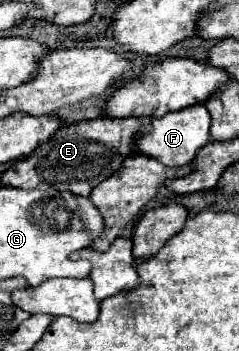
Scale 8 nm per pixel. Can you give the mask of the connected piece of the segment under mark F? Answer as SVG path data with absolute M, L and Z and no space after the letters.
M205 105L185 107L183 111L173 111L171 115L153 119L151 125L139 133L139 139L135 141L135 145L139 153L155 157L167 167L183 167L193 163L199 149L203 149L211 141L209 129L211 129L211 115Z

